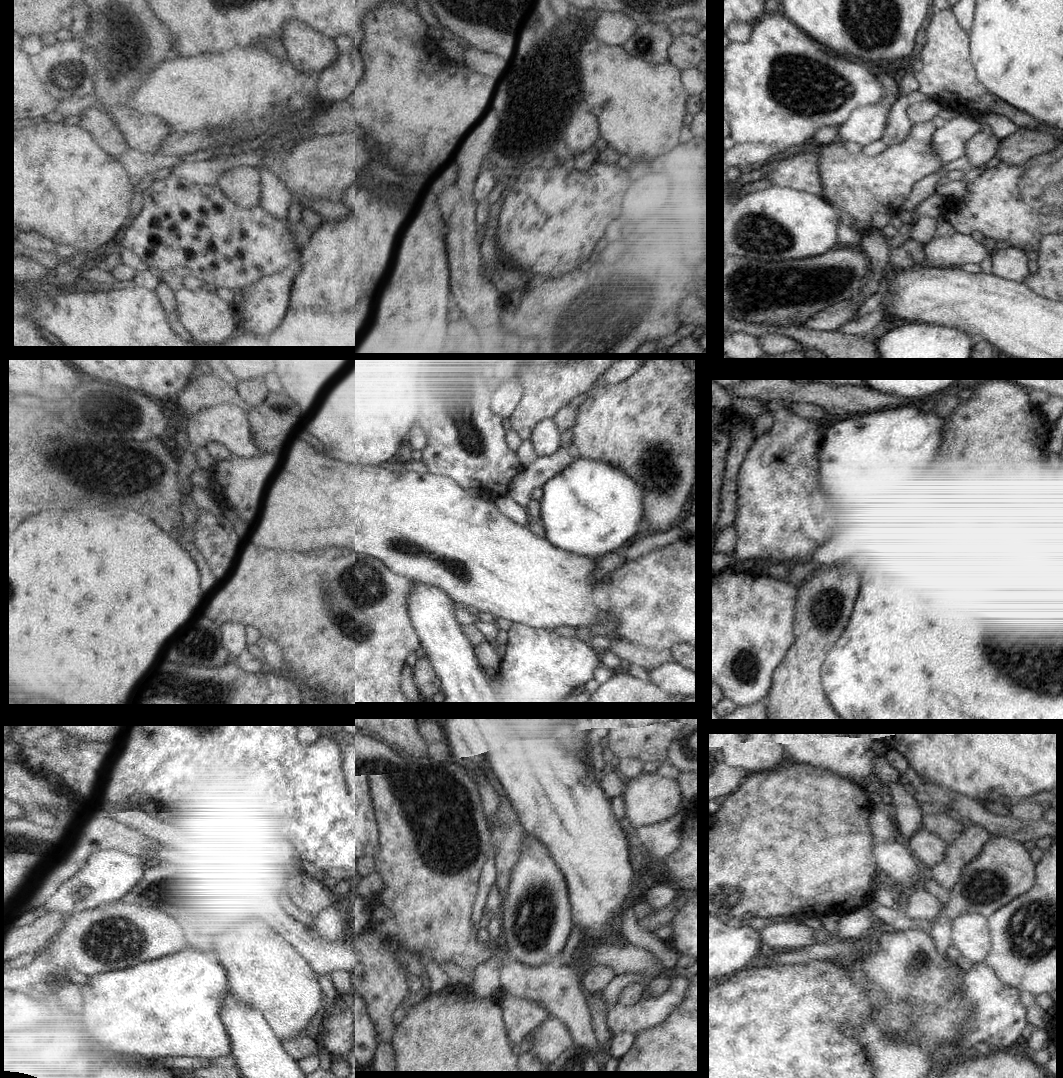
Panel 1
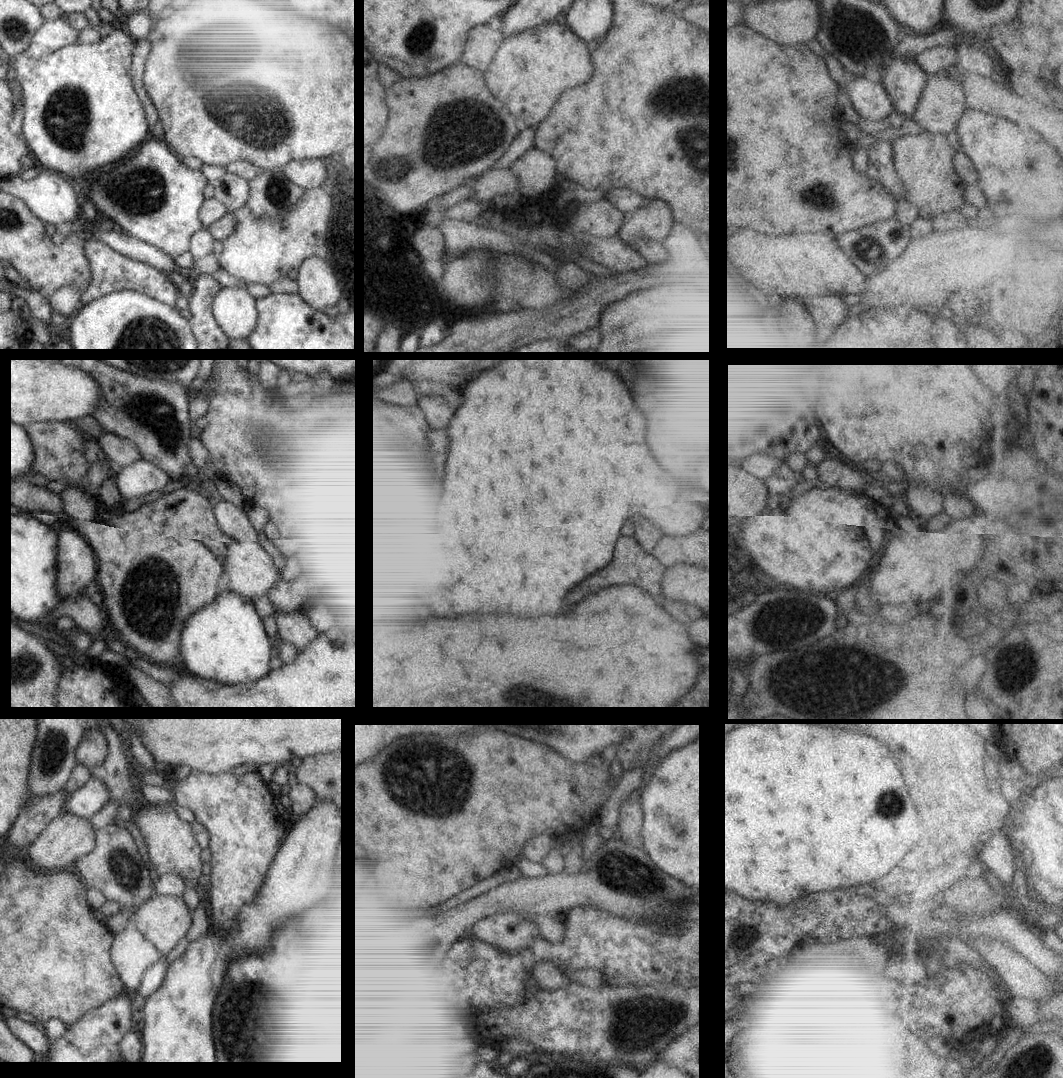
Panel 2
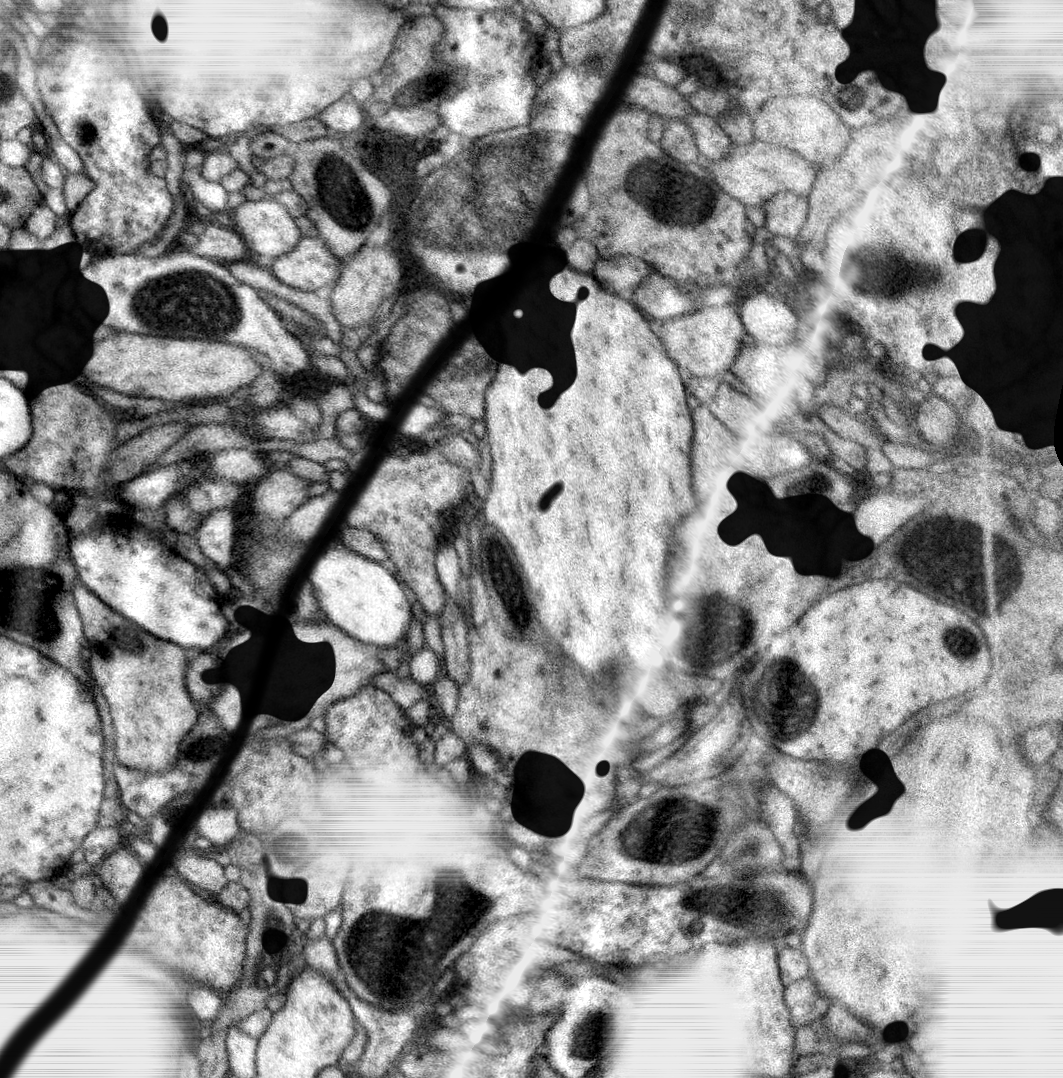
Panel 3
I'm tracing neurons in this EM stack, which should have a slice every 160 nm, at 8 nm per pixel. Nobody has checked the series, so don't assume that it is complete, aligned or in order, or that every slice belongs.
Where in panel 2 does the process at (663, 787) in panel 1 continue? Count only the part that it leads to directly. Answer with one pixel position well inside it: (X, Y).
(162, 920)

